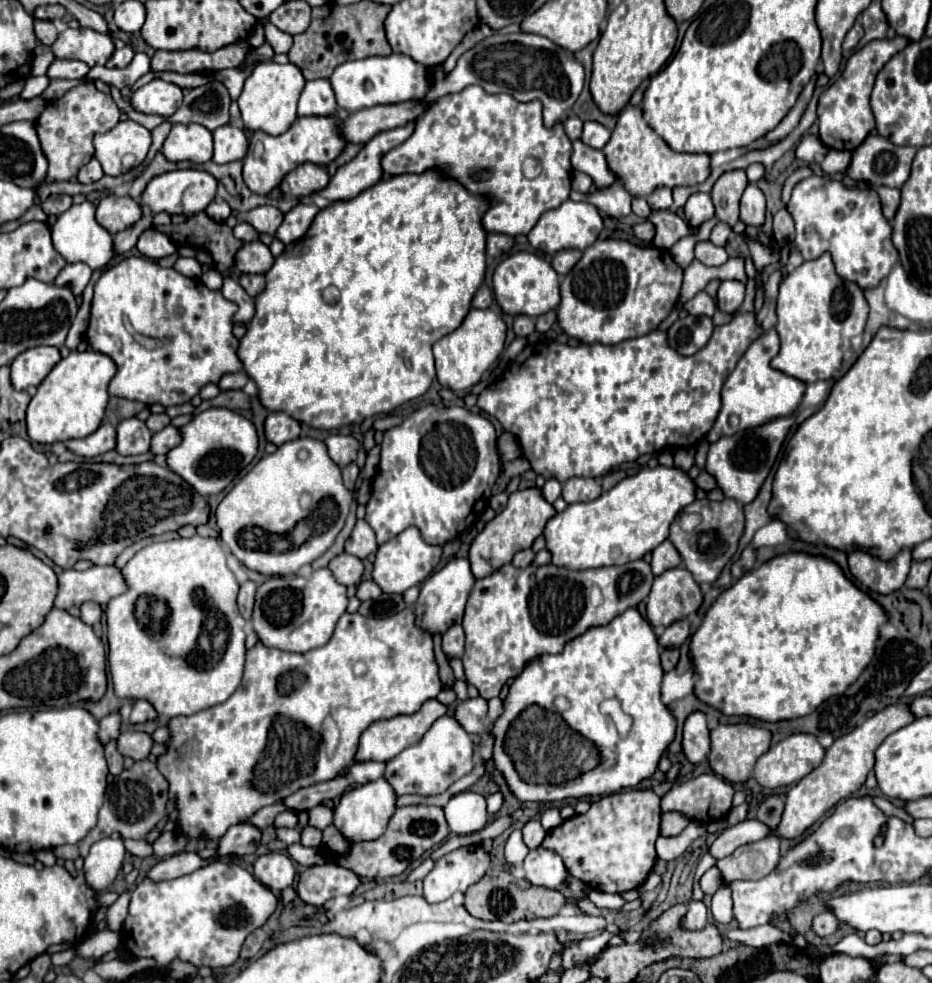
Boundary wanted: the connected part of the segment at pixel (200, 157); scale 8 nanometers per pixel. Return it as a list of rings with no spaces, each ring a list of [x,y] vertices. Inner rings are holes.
[[[198,123],[172,125],[162,153],[168,161],[206,163],[212,159],[212,133]]]

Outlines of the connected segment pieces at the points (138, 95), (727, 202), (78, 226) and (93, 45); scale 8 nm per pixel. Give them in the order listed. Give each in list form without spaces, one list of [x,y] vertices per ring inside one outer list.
[[[152,79],[132,95],[132,105],[142,113],[172,115],[182,105],[182,89],[174,83]]]
[[[742,169],[724,173],[712,187],[712,201],[716,207],[716,217],[726,223],[728,227],[734,227],[740,217],[740,197],[748,185],[746,173]]]
[[[84,201],[80,205],[72,205],[68,211],[64,211],[58,221],[52,225],[52,243],[56,251],[68,261],[68,263],[86,263],[92,269],[100,269],[110,263],[114,257],[112,253],[112,235],[102,229],[94,219],[94,205]]]
[[[78,27],[66,29],[58,35],[52,51],[58,59],[78,59],[86,65],[104,65],[114,53],[114,41],[110,35],[98,33],[94,29]]]

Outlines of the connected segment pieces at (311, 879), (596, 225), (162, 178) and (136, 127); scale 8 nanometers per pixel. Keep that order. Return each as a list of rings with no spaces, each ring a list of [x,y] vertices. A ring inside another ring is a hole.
[[[324,863],[300,873],[296,893],[304,903],[324,905],[332,897],[352,895],[358,885],[360,879],[350,869],[338,867],[336,863]]]
[[[568,199],[558,209],[546,211],[540,217],[540,221],[528,233],[528,241],[534,249],[538,249],[542,253],[550,253],[550,255],[554,255],[556,251],[562,251],[562,249],[580,249],[580,251],[584,251],[586,247],[590,247],[598,239],[602,229],[604,229],[602,217],[600,217],[598,209],[592,203],[586,203],[586,201],[576,203],[576,201]]]
[[[176,169],[176,171],[168,171],[154,177],[142,191],[140,205],[148,205],[152,213],[166,211],[168,215],[190,217],[204,211],[212,203],[214,195],[216,195],[216,179],[210,173],[198,171],[198,169]]]
[[[120,121],[108,133],[94,137],[96,159],[106,175],[122,175],[138,167],[149,152],[152,135],[136,121]]]

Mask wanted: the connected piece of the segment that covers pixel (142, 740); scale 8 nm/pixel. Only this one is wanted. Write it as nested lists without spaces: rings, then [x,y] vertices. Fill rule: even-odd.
[[[122,731],[118,737],[118,751],[124,757],[132,757],[134,761],[146,759],[150,755],[152,739],[148,733],[136,733],[136,731]]]

